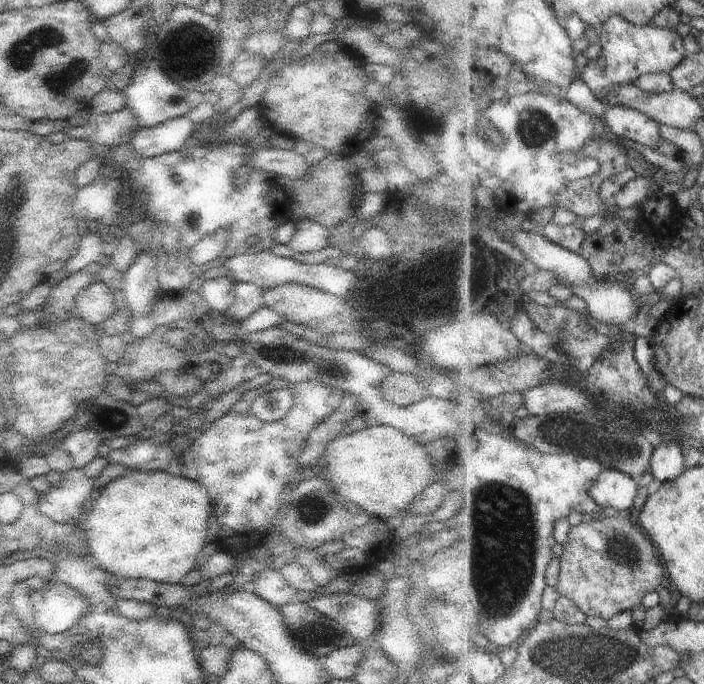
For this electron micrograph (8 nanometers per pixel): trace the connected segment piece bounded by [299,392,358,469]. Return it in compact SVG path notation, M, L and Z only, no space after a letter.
M344 392L344 400L336 412L332 412L324 422L312 430L304 450L301 450L299 464L300 468L309 466L313 469L318 467L318 460L323 456L328 444L340 437L340 432L354 416L358 416L354 398L350 392Z

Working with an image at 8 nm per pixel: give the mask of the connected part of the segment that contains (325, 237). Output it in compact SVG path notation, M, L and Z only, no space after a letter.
M312 218L290 219L295 226L295 234L292 236L285 250L293 250L300 254L308 254L326 248L330 245L330 230L318 224Z

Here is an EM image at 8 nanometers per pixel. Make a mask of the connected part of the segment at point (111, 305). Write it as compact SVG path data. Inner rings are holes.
M96 278L78 294L75 306L78 317L98 326L117 311L113 290L100 278Z

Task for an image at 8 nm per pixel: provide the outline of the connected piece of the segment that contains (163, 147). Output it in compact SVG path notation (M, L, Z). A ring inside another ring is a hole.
M189 114L174 118L154 128L141 128L131 140L133 150L144 158L160 156L182 148L192 136L195 124Z

